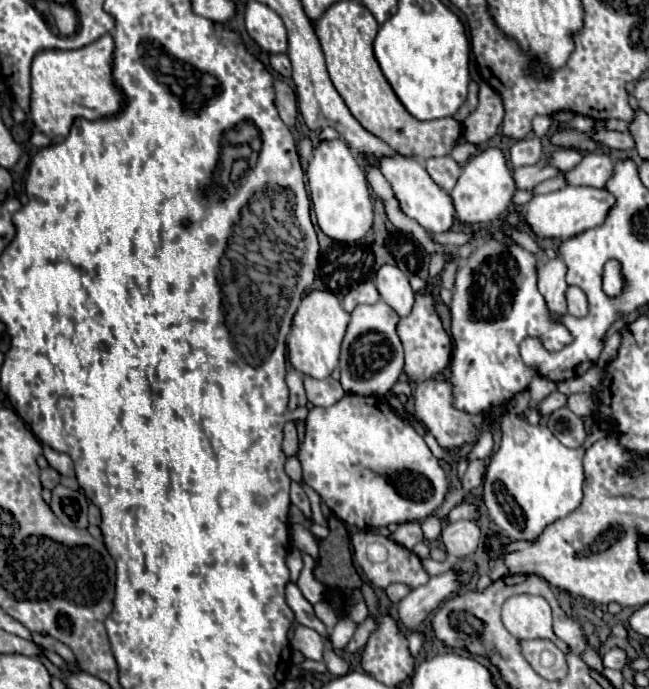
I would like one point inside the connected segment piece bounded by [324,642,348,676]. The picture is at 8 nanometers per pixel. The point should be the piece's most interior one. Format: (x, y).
(337, 666)

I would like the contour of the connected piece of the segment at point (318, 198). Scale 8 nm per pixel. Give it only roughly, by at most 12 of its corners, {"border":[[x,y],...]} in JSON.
{"border":[[344,140],[306,170],[322,232],[356,242],[372,226],[364,170]]}

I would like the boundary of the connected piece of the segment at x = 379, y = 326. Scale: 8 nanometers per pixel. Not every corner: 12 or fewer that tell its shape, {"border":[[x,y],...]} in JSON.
{"border":[[360,304],[340,352],[344,392],[384,396],[404,350],[398,314]]}

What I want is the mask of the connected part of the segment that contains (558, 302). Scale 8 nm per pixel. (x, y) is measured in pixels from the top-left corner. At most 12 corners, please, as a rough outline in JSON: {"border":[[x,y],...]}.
{"border":[[560,258],[537,261],[538,290],[552,316],[564,316],[568,284]]}

